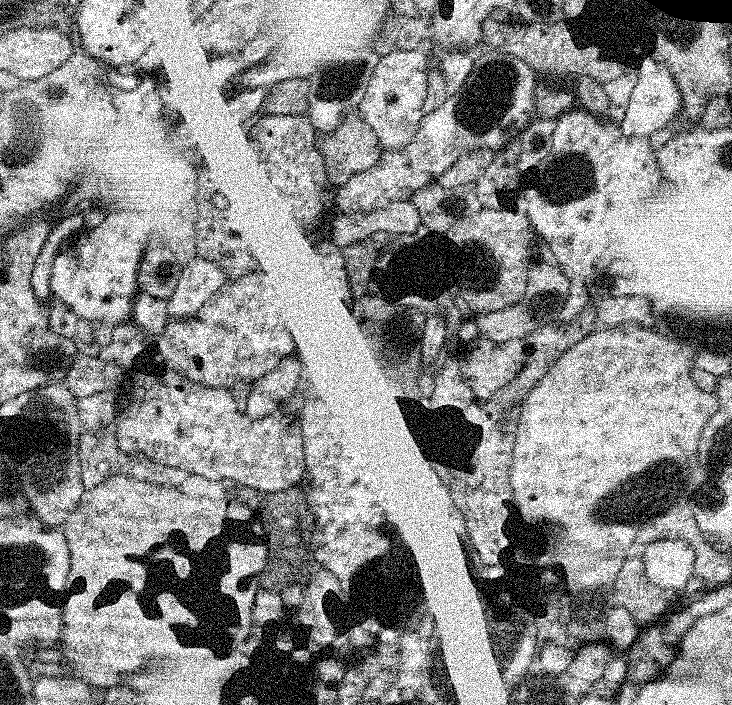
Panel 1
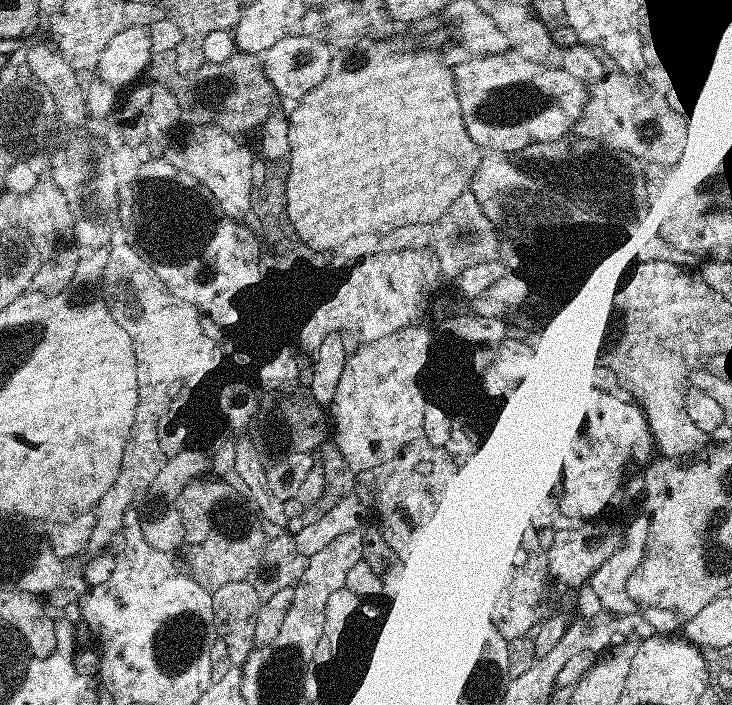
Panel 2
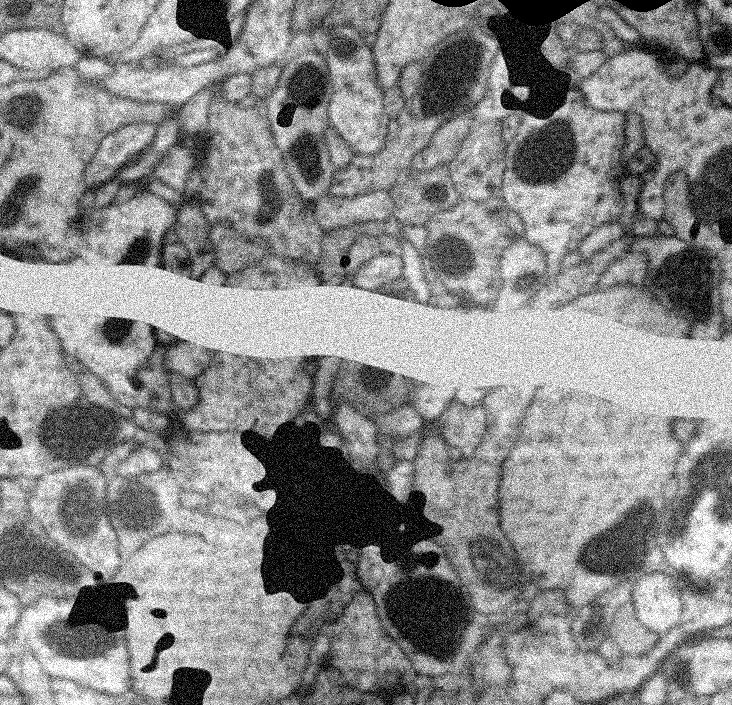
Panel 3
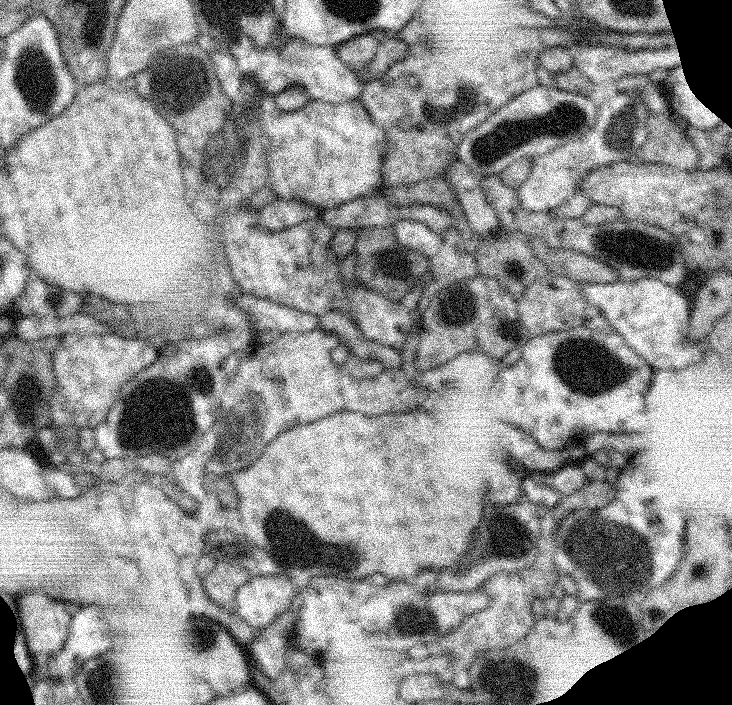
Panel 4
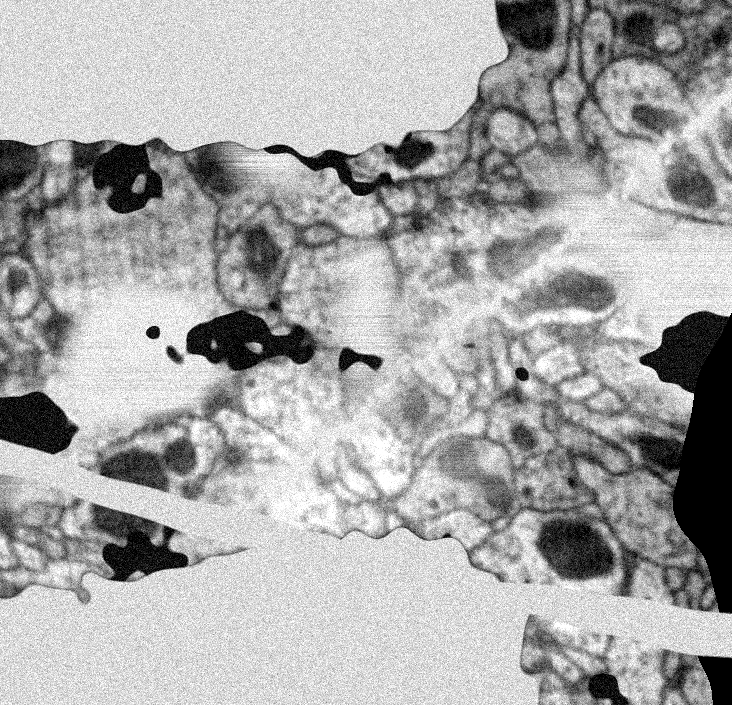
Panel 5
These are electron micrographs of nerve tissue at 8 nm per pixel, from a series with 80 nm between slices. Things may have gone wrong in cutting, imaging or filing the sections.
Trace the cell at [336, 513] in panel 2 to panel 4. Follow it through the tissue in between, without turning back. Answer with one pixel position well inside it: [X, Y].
[466, 183]

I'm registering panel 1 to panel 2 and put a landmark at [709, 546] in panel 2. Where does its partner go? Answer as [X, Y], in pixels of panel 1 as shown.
[28, 130]

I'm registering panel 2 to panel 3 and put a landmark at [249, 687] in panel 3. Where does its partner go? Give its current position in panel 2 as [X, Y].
[332, 107]

